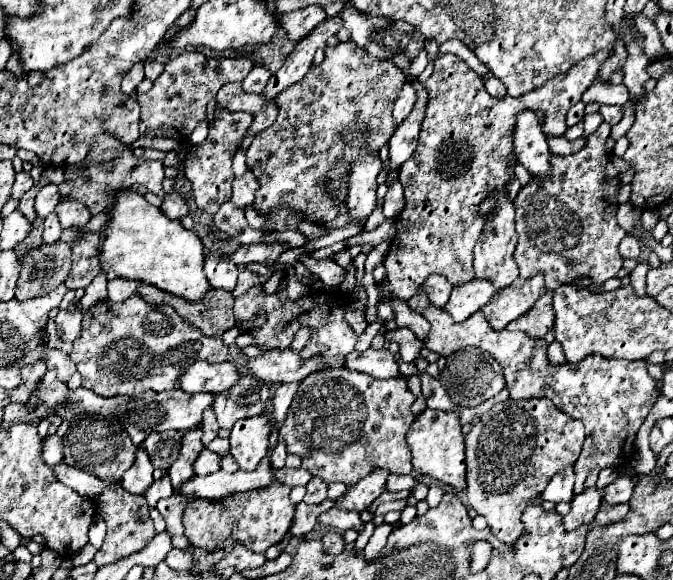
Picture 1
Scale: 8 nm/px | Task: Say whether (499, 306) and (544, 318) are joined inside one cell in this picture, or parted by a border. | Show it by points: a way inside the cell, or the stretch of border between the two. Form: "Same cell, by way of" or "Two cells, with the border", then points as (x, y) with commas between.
Two cells, with the border (506, 328), (508, 323), (524, 316), (524, 313), (532, 309), (536, 301), (547, 290)

